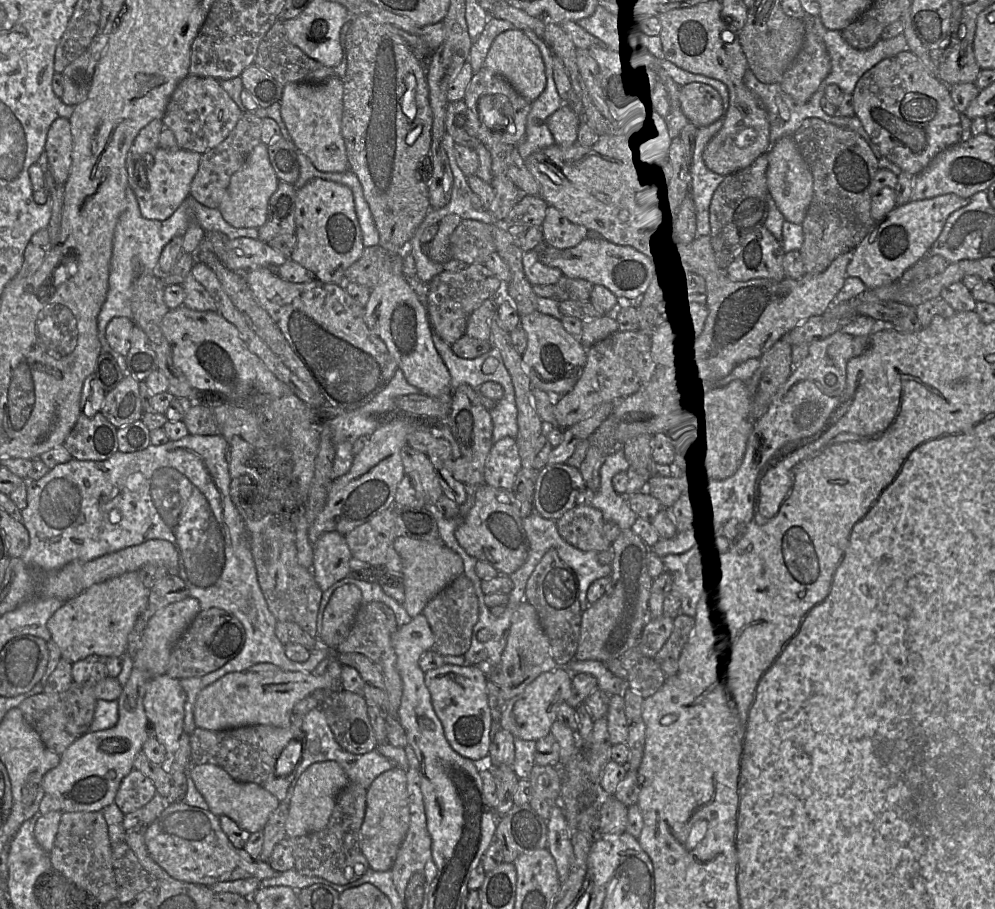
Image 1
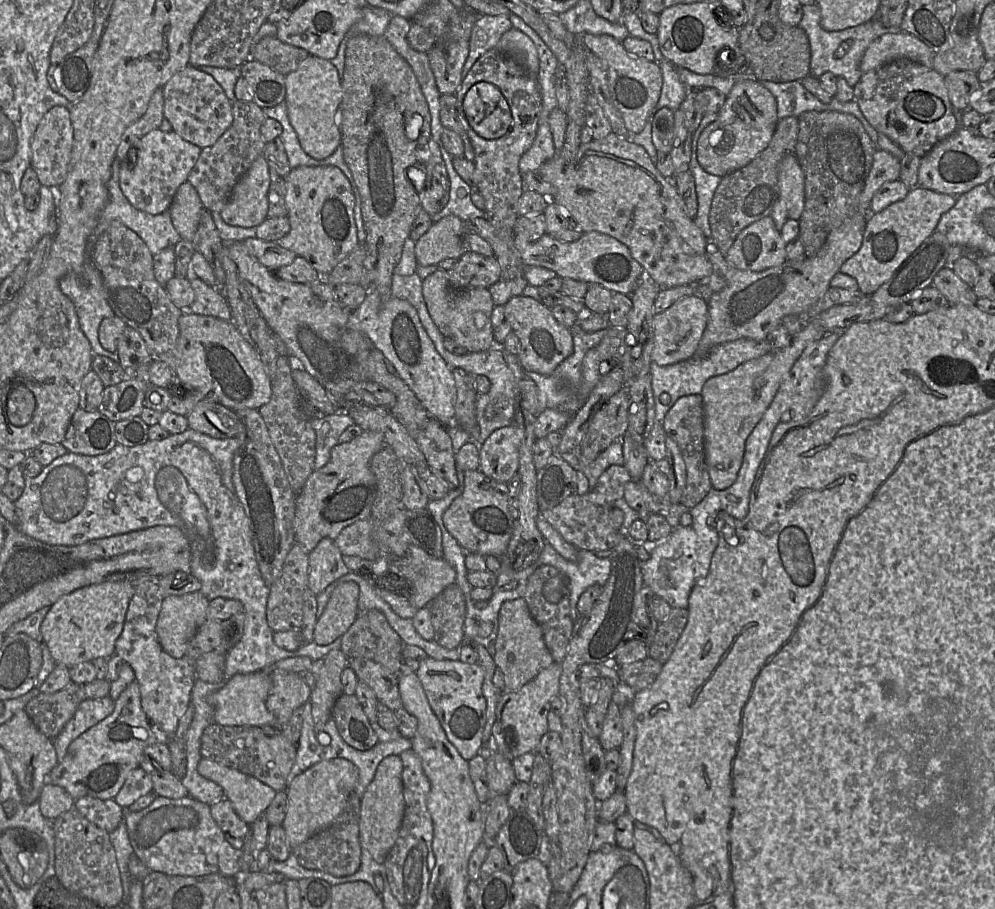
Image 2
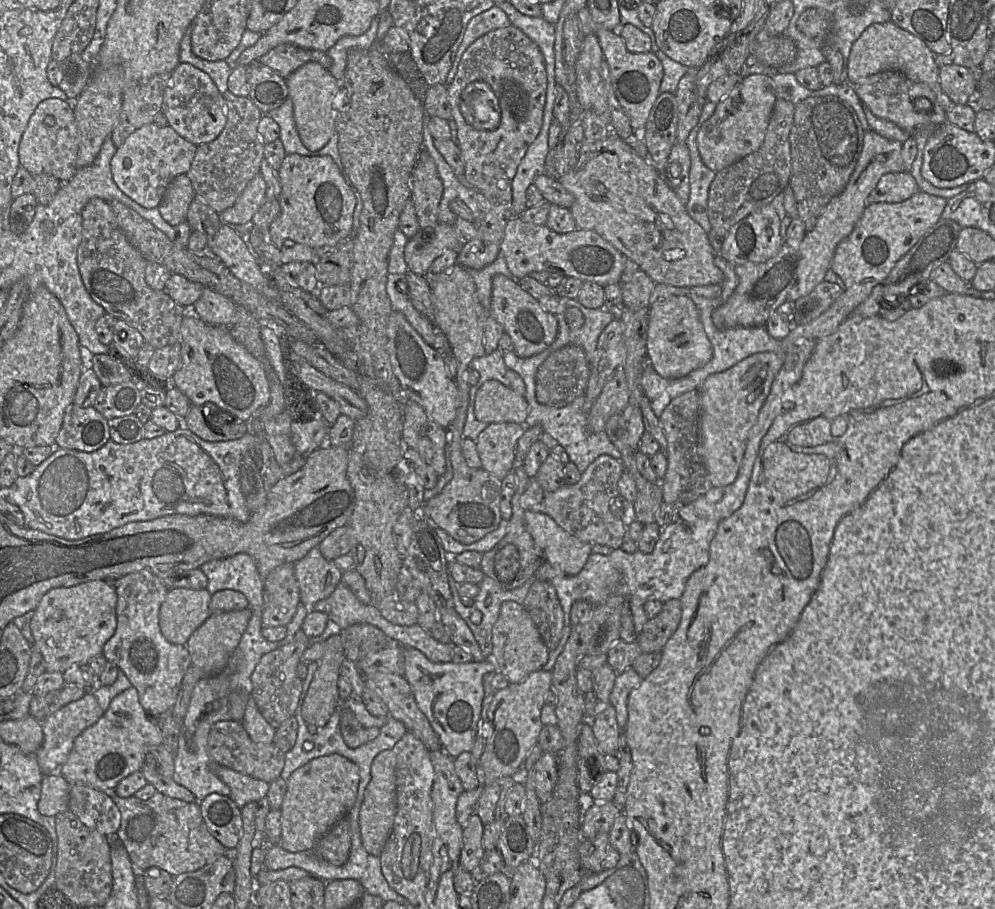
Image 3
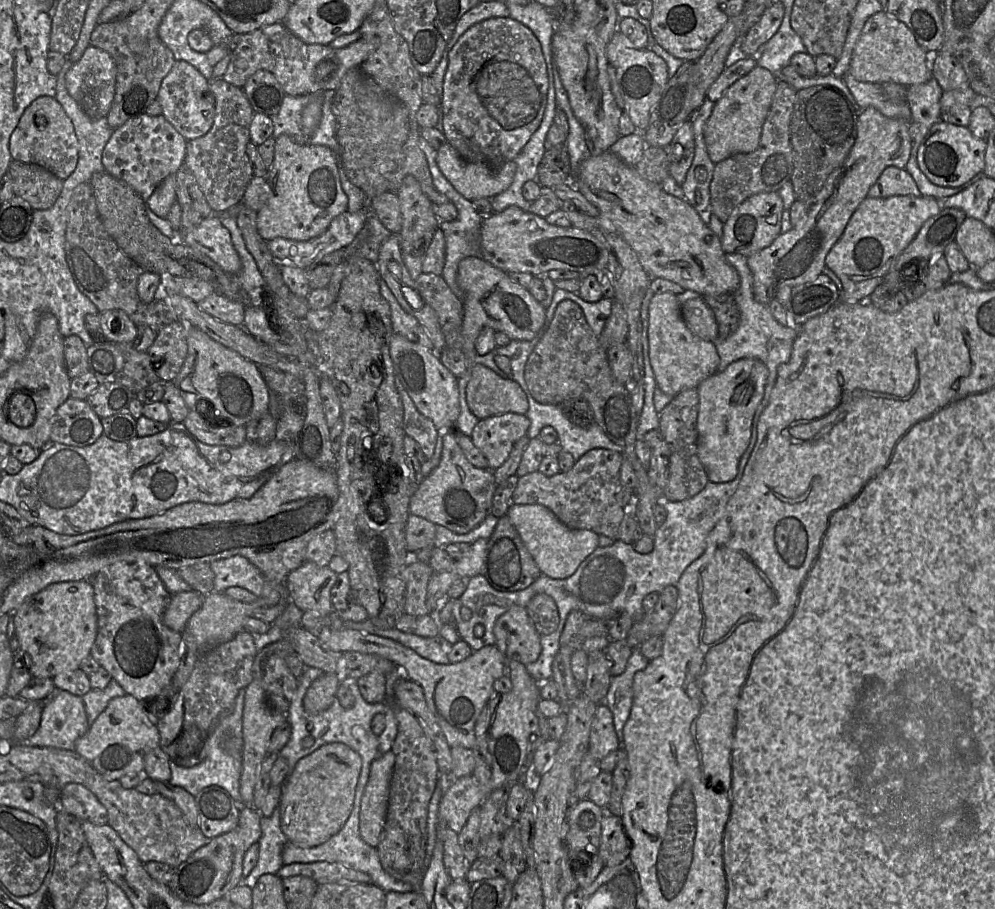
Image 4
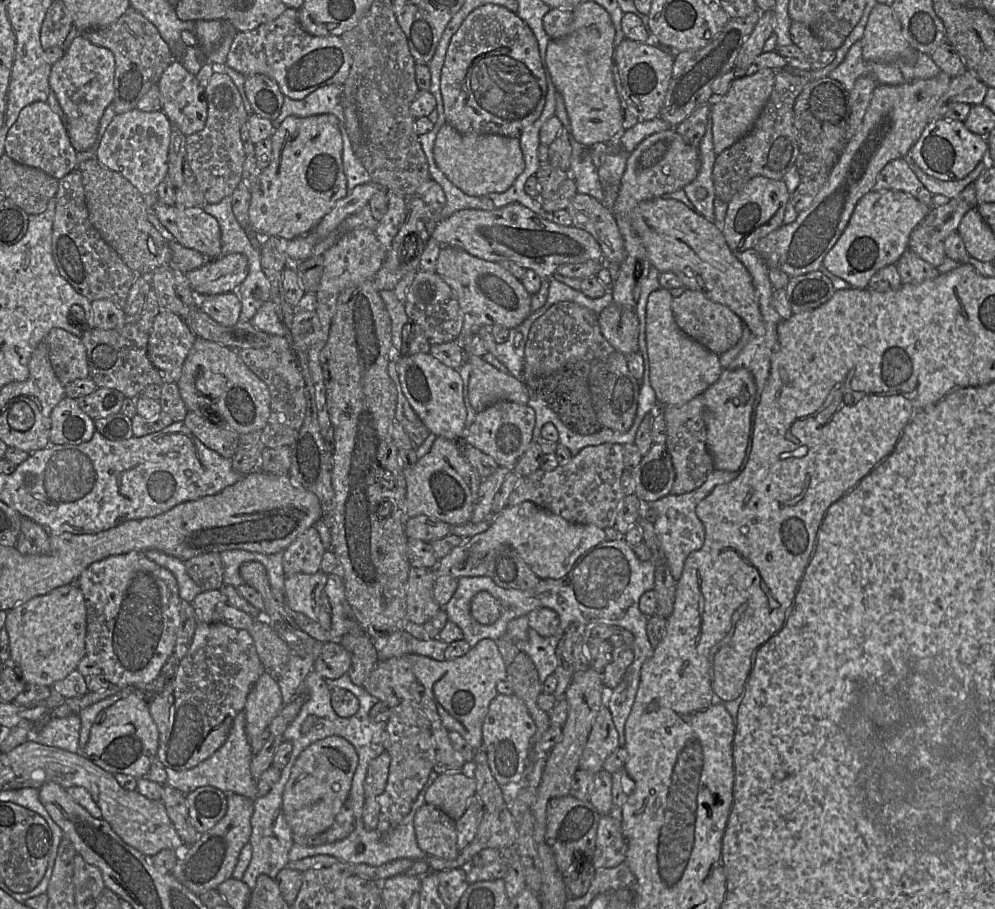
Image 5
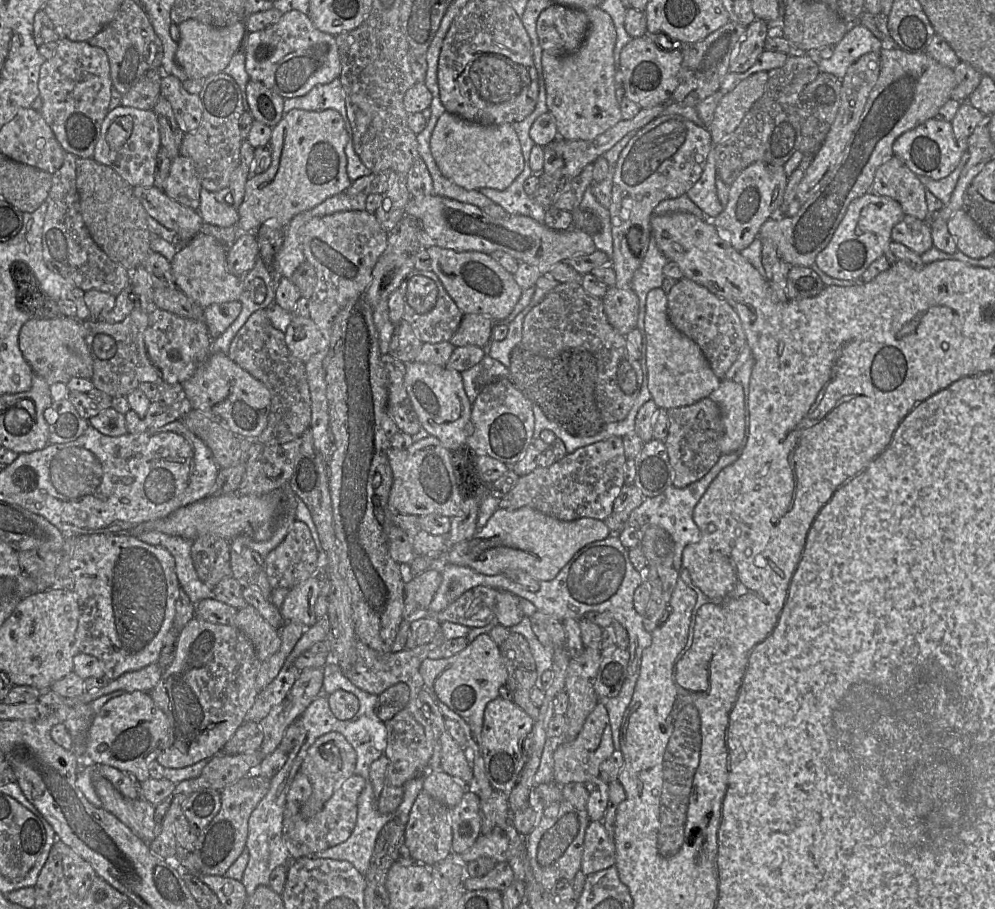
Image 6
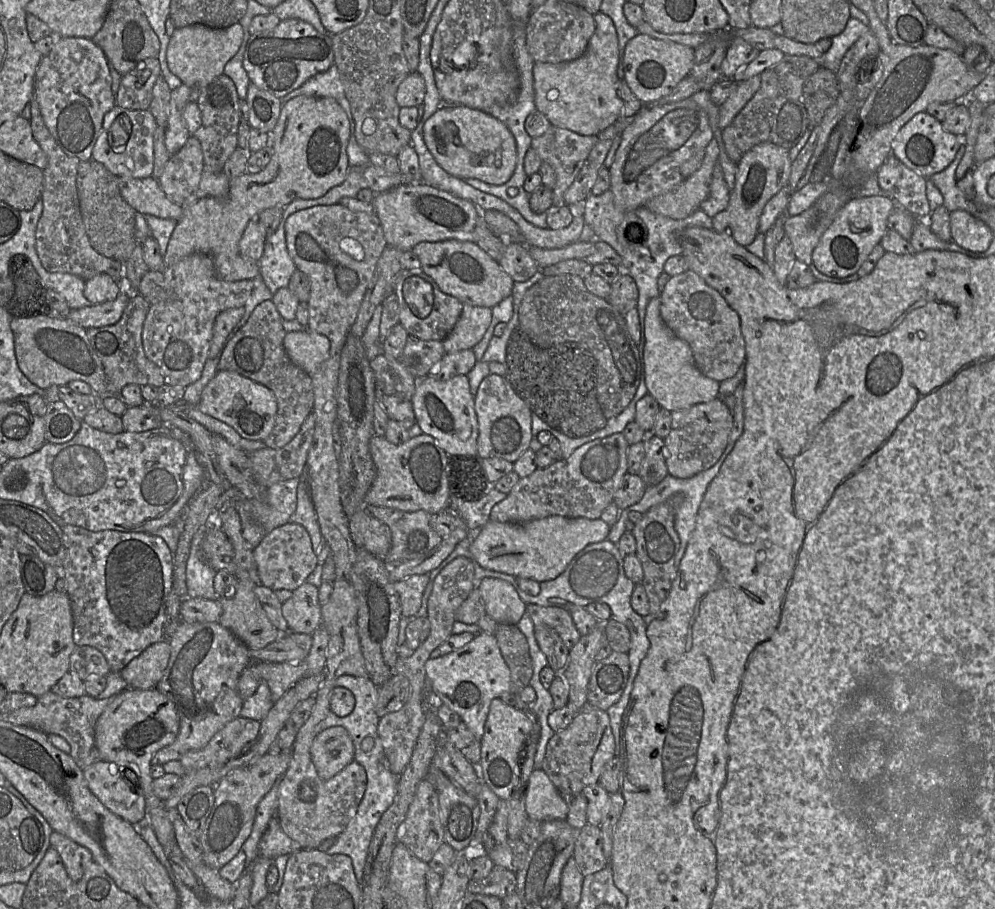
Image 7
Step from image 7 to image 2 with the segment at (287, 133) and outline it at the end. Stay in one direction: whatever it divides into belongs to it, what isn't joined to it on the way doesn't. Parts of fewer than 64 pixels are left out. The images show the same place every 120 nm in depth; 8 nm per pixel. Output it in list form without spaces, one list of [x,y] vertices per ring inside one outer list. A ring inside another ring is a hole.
[[[332,165],[298,166],[283,179],[290,230],[276,243],[306,259],[322,278],[359,244],[352,188],[340,169]]]

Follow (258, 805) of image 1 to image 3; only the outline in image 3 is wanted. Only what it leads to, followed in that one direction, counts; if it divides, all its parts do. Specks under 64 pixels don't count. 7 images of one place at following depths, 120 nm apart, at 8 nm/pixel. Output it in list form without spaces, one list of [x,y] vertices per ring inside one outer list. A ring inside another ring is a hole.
[[[212,764],[212,771],[230,789],[230,798],[241,809],[250,802],[258,802],[267,797],[269,783],[233,771],[219,764]]]

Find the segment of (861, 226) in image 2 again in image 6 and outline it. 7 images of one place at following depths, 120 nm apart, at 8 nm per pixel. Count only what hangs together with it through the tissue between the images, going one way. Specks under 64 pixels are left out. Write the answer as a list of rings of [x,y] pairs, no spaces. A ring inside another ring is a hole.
[[[882,47],[880,51],[880,68],[879,68],[879,76],[877,79],[877,82],[875,86],[873,87],[866,105],[864,107],[863,113],[859,119],[859,122],[852,134],[852,137],[850,138],[845,150],[843,151],[842,155],[832,168],[832,170],[826,175],[826,177],[823,180],[823,184],[820,186],[820,188],[805,202],[802,204],[799,211],[791,217],[770,217],[770,219],[766,220],[762,226],[760,227],[758,238],[760,240],[762,239],[769,239],[771,240],[777,249],[777,254],[780,259],[784,260],[791,266],[799,265],[799,266],[805,266],[805,267],[811,267],[815,263],[816,256],[820,251],[822,251],[830,242],[835,230],[837,229],[839,223],[843,219],[845,212],[849,206],[849,204],[855,200],[856,198],[864,195],[867,192],[870,192],[876,170],[880,165],[882,165],[884,162],[889,160],[893,155],[893,144],[895,140],[905,133],[908,130],[911,130],[918,125],[926,122],[927,120],[931,118],[936,118],[936,114],[938,110],[950,99],[951,92],[955,87],[956,79],[954,75],[954,71],[951,68],[948,68],[946,66],[941,65],[937,61],[935,61],[933,58],[928,56],[926,52],[919,52],[919,53],[912,53],[905,51],[901,48],[891,48],[891,47]]]

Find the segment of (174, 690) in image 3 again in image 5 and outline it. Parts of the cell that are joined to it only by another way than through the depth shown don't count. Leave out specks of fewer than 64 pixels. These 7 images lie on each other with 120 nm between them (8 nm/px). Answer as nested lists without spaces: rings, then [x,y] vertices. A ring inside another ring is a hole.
[[[130,551],[92,563],[80,574],[77,583],[86,606],[86,656],[99,666],[112,685],[121,689],[145,688],[157,678],[174,652],[181,605],[176,578],[147,558],[145,552]]]

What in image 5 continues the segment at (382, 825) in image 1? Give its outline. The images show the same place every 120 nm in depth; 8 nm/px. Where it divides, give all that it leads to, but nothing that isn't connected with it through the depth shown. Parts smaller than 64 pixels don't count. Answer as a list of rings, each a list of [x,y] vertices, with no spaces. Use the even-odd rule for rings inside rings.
[[[384,751],[371,760],[368,765],[364,782],[364,806],[362,812],[363,823],[367,830],[377,828],[380,813],[379,797],[384,792],[387,784],[390,762],[390,755]]]

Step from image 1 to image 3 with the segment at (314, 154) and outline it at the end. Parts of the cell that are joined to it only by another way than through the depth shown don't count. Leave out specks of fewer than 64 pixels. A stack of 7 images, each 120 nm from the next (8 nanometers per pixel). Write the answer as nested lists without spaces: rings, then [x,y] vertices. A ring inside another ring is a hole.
[[[309,61],[286,78],[288,97],[293,102],[294,120],[303,145],[310,151],[323,148],[336,131],[333,100],[339,90],[339,82],[321,64]]]

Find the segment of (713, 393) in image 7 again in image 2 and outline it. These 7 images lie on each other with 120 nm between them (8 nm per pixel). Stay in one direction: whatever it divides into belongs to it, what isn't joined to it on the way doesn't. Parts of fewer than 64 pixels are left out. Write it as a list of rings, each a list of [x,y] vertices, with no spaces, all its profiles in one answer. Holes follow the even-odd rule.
[[[699,296],[682,298],[663,312],[654,314],[652,319],[654,346],[651,363],[670,366],[692,358],[706,328],[707,320],[708,302]]]

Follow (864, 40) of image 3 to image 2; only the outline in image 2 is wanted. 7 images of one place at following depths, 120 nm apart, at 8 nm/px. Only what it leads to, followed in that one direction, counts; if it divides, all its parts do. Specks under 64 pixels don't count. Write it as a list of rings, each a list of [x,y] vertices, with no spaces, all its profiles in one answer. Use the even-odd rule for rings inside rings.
[[[900,31],[874,40],[864,53],[860,71],[866,73],[898,59],[908,59],[932,68],[935,53],[914,36]]]

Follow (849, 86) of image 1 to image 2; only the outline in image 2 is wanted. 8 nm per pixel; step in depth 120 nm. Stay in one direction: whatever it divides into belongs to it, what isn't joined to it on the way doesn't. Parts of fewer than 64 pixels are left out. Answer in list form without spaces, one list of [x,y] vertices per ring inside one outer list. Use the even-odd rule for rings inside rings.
[[[817,4],[802,7],[802,19],[798,25],[806,33],[811,51],[809,75],[819,78],[825,72],[833,73],[837,78],[844,78],[848,85],[854,87],[863,73],[860,63],[869,45],[887,33],[898,33],[900,28],[885,27],[877,16],[859,26],[840,31],[826,31],[820,26],[821,11]]]

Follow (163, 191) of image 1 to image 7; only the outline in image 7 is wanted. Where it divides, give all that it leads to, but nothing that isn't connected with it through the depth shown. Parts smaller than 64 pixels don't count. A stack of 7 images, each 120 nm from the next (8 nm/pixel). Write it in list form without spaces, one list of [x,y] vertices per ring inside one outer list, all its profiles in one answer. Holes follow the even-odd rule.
[[[115,105],[104,115],[102,130],[92,150],[92,159],[103,164],[117,177],[147,178],[152,176],[154,168],[154,132],[157,126],[156,120],[149,109],[130,110]],[[121,114],[130,119],[132,129],[126,144],[113,150],[108,144],[107,134],[114,119]]]

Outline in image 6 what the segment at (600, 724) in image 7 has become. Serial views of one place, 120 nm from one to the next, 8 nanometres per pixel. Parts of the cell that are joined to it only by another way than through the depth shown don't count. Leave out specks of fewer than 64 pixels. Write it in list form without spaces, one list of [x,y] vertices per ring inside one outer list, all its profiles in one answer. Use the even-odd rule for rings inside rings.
[[[598,703],[588,715],[577,735],[570,742],[557,742],[553,753],[554,782],[564,786],[571,782],[587,783],[600,774],[601,764],[615,751],[608,711],[605,704]]]

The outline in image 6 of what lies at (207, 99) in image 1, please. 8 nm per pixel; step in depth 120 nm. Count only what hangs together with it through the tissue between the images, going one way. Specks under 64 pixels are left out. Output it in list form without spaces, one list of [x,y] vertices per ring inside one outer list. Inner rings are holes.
[[[162,72],[161,96],[169,101],[176,121],[184,134],[195,131],[201,125],[203,113],[199,94],[187,92],[176,76]]]

